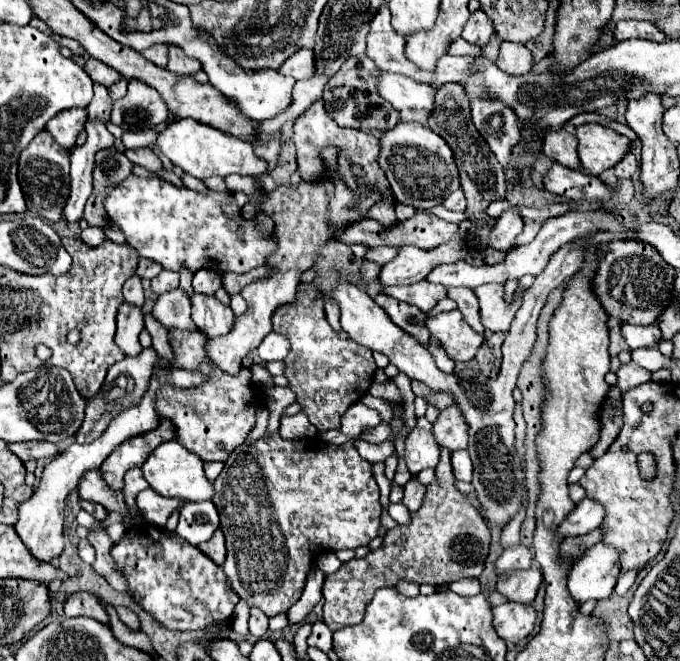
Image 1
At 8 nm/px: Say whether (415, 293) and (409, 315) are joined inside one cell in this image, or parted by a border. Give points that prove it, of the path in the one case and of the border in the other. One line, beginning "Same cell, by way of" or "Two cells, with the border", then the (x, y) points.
Two cells, with the border (382, 292), (393, 296), (396, 300), (417, 306), (422, 312), (427, 313)

